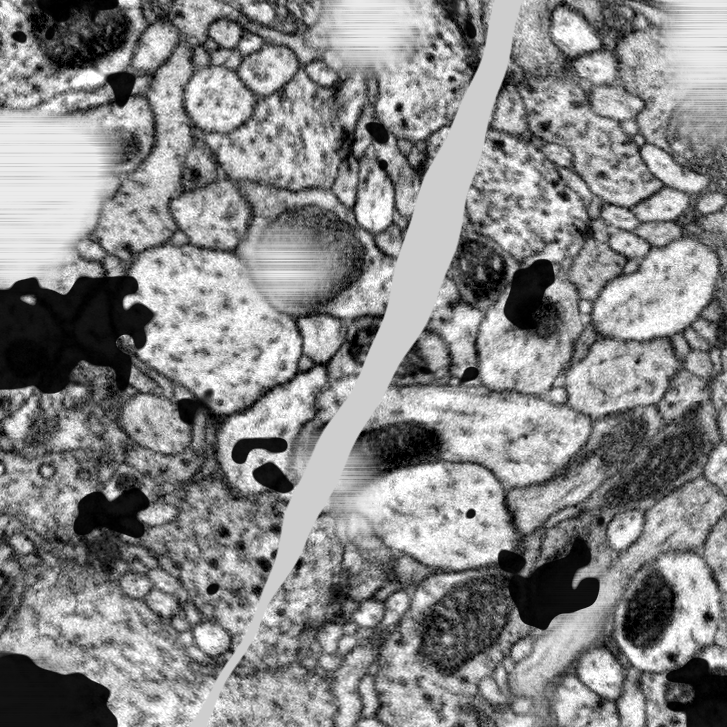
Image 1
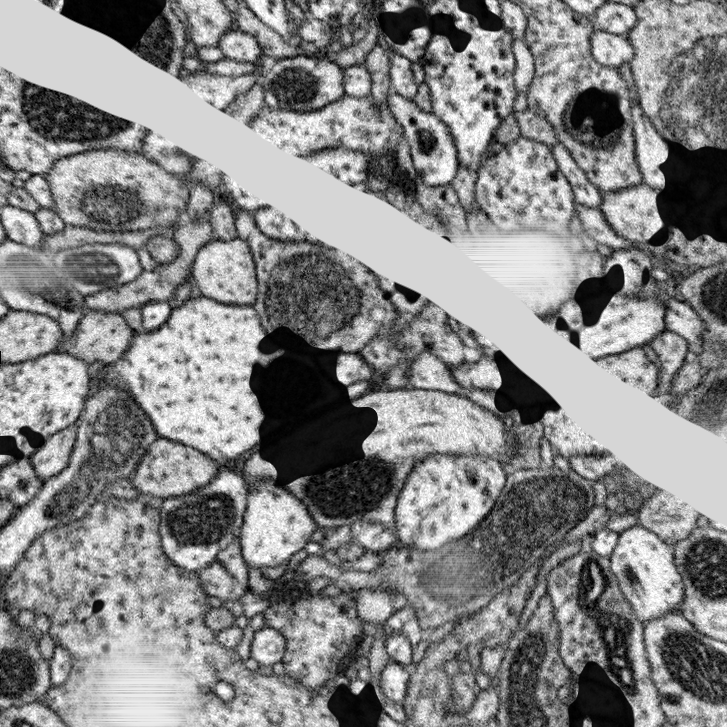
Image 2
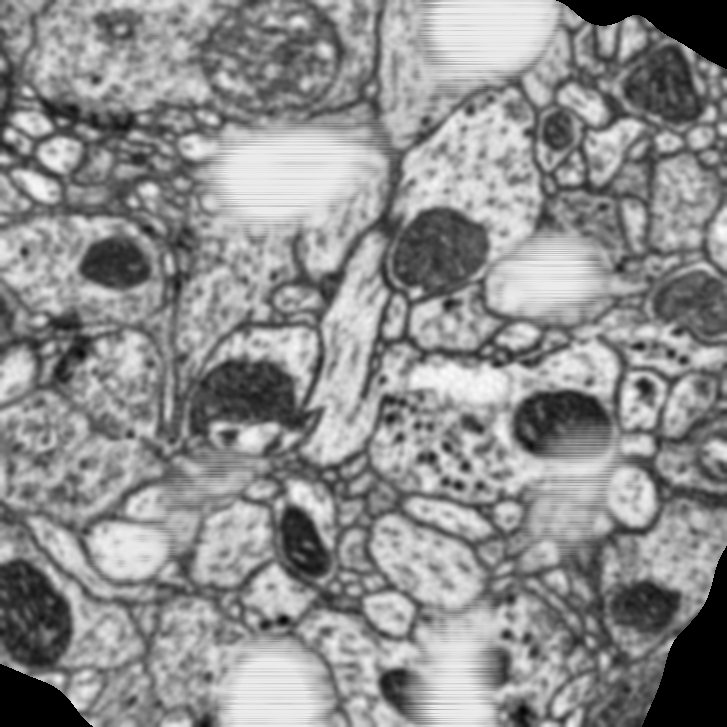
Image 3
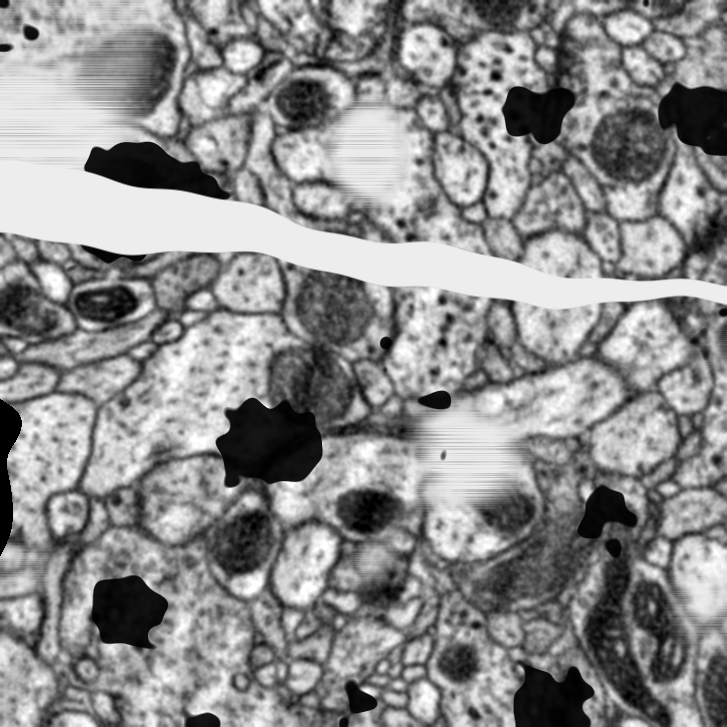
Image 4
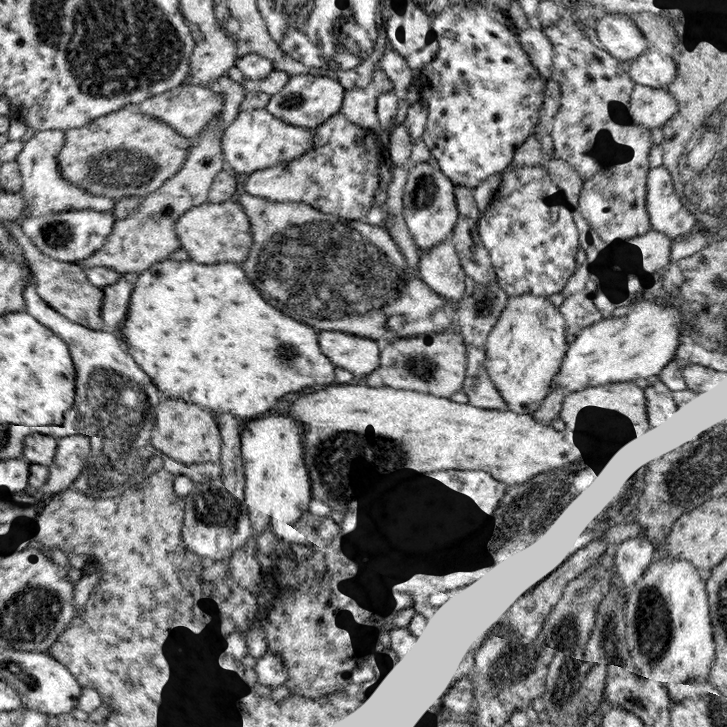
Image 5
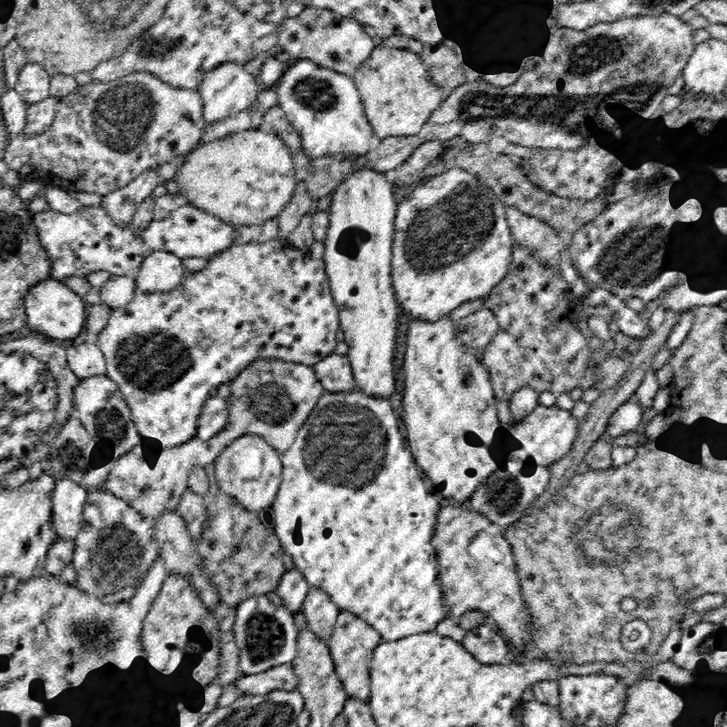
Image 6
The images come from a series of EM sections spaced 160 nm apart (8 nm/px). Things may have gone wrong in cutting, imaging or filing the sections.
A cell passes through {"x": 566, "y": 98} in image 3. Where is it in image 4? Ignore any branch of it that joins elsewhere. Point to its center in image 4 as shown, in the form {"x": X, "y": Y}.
{"x": 57, "y": 287}

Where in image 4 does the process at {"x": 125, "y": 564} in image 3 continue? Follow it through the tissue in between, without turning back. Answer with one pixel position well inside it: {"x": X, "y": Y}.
{"x": 701, "y": 572}

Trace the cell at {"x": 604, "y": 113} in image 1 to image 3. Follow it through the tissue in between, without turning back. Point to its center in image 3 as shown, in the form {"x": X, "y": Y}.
{"x": 570, "y": 694}

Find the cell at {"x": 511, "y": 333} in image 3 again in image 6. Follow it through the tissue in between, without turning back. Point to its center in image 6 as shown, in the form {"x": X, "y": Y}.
{"x": 215, "y": 416}

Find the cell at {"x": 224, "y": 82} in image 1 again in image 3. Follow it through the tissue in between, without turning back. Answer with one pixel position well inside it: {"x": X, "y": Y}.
{"x": 470, "y": 426}

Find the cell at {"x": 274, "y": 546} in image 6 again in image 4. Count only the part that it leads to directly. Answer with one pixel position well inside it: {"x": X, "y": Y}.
{"x": 174, "y": 283}

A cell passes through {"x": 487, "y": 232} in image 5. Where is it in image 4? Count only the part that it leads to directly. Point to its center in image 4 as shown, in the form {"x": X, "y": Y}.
{"x": 554, "y": 203}

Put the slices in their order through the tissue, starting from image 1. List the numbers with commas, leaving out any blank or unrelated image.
1, 5, 2, 4, 6, 3

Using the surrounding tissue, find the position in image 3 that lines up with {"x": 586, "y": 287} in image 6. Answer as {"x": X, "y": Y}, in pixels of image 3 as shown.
{"x": 177, "y": 266}

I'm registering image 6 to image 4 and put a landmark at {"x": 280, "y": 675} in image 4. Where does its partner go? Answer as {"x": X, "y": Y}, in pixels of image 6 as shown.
{"x": 619, "y": 445}

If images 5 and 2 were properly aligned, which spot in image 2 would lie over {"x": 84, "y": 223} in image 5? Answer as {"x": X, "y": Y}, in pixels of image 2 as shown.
{"x": 123, "y": 258}

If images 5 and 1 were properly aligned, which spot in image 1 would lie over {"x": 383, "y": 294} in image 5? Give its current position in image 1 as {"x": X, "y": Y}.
{"x": 342, "y": 268}

